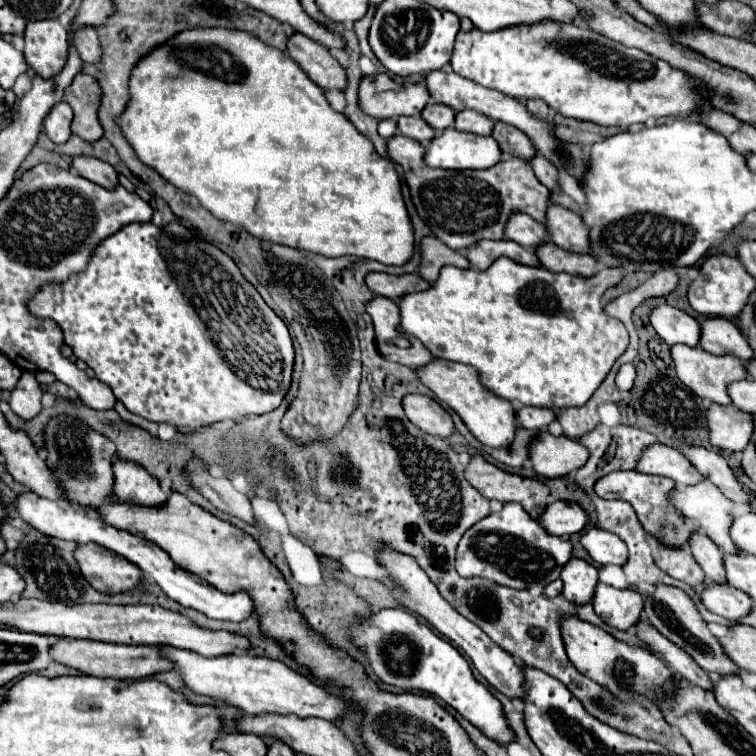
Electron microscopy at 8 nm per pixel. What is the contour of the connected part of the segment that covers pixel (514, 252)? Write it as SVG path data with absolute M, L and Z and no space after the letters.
M480 241L480 245L468 249L468 261L470 267L476 271L486 271L498 257L510 257L512 261L518 261L522 265L536 267L540 265L538 257L534 251L524 249L522 245L514 241Z

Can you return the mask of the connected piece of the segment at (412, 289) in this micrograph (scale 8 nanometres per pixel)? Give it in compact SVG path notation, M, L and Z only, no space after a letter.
M370 273L368 275L368 283L366 283L376 295L382 297L392 297L394 301L398 301L400 297L408 295L408 293L416 293L416 291L426 291L430 287L428 281L424 281L420 275L412 273L412 275L386 275L386 273Z

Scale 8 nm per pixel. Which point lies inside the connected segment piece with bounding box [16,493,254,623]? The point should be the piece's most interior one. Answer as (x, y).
(61, 520)

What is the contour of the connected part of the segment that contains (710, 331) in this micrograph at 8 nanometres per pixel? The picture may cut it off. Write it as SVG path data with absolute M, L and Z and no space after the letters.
M710 317L702 323L700 347L712 355L734 355L744 363L754 357L754 351L742 331L722 317Z

